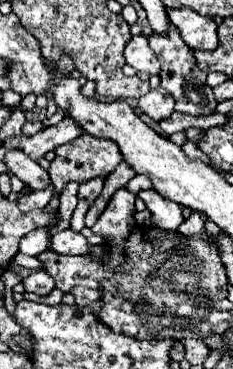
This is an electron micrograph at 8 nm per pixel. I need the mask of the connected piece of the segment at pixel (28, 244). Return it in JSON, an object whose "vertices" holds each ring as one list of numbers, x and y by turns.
{"vertices":[[59,216,53,218,53,220,49,222,49,226,37,228,37,230,29,232,27,236,23,236,23,238,21,238,21,252,23,252,23,254,29,254,29,256,37,256,37,254,41,254,43,250,47,250,49,230,51,230,57,222,59,222]]}

